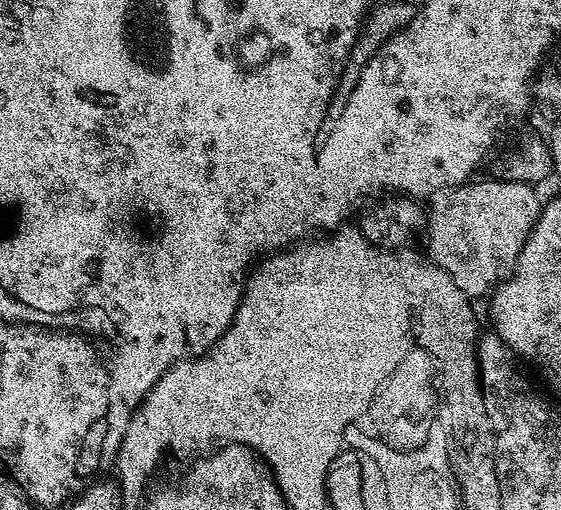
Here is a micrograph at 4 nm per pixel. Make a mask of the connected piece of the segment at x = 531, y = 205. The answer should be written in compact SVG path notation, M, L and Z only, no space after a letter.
M501 178L474 183L453 189L449 193L450 200L435 206L434 213L430 216L430 237L426 240L426 248L430 251L429 259L446 271L448 278L452 278L452 282L456 282L456 286L460 286L464 294L471 298L489 297L502 283L502 271L506 267L507 271L517 260L544 204L543 197L538 197L539 189L532 184L521 184L515 180Z

